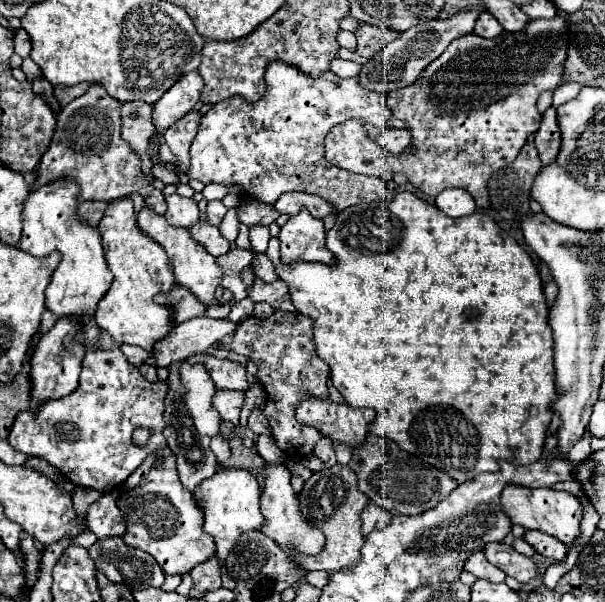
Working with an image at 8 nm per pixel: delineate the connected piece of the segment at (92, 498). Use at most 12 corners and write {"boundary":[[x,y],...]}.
{"boundary":[[75,487],[73,509],[77,521],[83,521],[89,507],[103,491]]}

